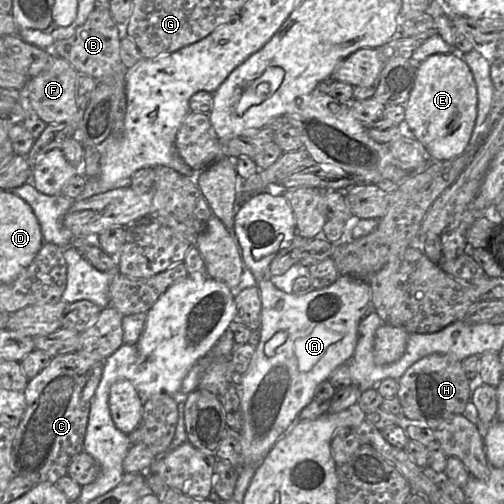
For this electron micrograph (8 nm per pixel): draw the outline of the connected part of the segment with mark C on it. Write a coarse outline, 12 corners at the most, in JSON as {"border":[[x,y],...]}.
{"border":[[54,356],[24,395],[11,468],[55,484],[84,451],[104,360]]}

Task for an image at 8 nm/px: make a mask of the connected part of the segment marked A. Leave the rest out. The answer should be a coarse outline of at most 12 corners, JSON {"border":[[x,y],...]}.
{"border":[[267,279],[239,389],[258,466],[350,361],[366,280],[286,293]]}

